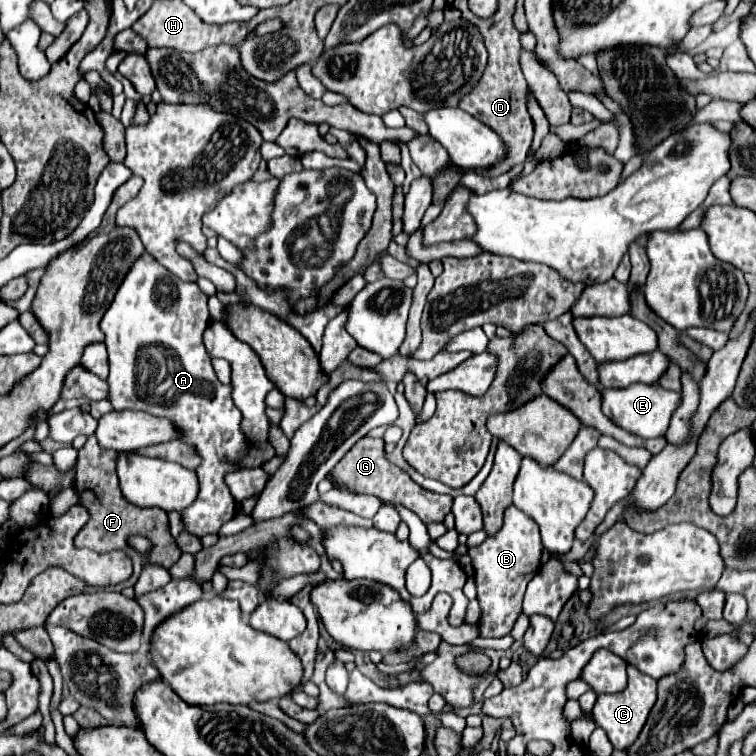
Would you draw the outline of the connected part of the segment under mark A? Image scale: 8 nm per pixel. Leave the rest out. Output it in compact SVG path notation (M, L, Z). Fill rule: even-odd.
M144 252L126 274L126 280L122 280L110 308L106 310L100 326L106 334L106 346L110 354L110 402L114 410L142 410L154 416L166 416L178 428L182 428L184 438L182 442L194 444L198 454L204 458L198 466L198 482L200 492L194 504L182 512L182 524L184 532L202 538L206 534L216 534L222 524L232 520L236 516L236 502L232 500L232 494L228 486L224 484L224 474L230 470L236 470L234 464L240 456L246 452L246 436L240 432L240 412L232 402L230 386L220 384L220 380L214 374L210 356L202 344L202 332L210 324L210 312L208 312L208 296L198 288L196 282L184 282L178 280L174 274L170 274L154 256Z

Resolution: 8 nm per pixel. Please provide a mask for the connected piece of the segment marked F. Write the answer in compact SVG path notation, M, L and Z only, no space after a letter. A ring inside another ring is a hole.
M92 434L92 436L88 436L86 444L80 448L78 460L76 460L76 492L82 500L82 506L86 510L90 510L90 524L86 524L76 534L74 546L76 548L90 548L90 550L96 550L100 554L120 548L134 562L134 574L126 582L110 586L108 590L112 590L112 592L120 592L126 586L134 586L140 572L142 572L142 562L150 562L150 564L158 564L162 568L170 568L180 558L180 550L178 550L174 538L170 536L170 524L168 524L166 512L138 508L122 496L118 476L116 476L116 456L118 456L118 452L100 448L96 436ZM130 536L146 536L154 544L154 558L150 558L150 560L140 558L140 554L134 552L130 548L130 544L126 542Z

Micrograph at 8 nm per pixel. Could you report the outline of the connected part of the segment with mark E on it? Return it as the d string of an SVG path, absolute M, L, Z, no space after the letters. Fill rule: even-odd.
M632 384L628 388L604 388L602 390L602 412L620 428L634 432L642 438L658 438L666 434L672 412L676 410L680 392L662 388L660 384Z

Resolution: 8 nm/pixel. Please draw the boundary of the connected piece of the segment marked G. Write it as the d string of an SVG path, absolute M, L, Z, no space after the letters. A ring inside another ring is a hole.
M365 436L360 439L354 448L334 466L330 472L334 486L346 486L352 492L362 494L374 494L386 502L400 504L408 510L412 510L422 522L442 522L444 516L452 508L452 498L428 492L420 488L404 470L400 470L396 464L390 464L386 460L385 443L382 438Z

